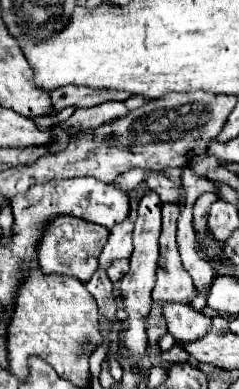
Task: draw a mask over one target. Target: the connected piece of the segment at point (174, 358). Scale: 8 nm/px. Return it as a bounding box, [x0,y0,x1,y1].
[160,345,194,365]

